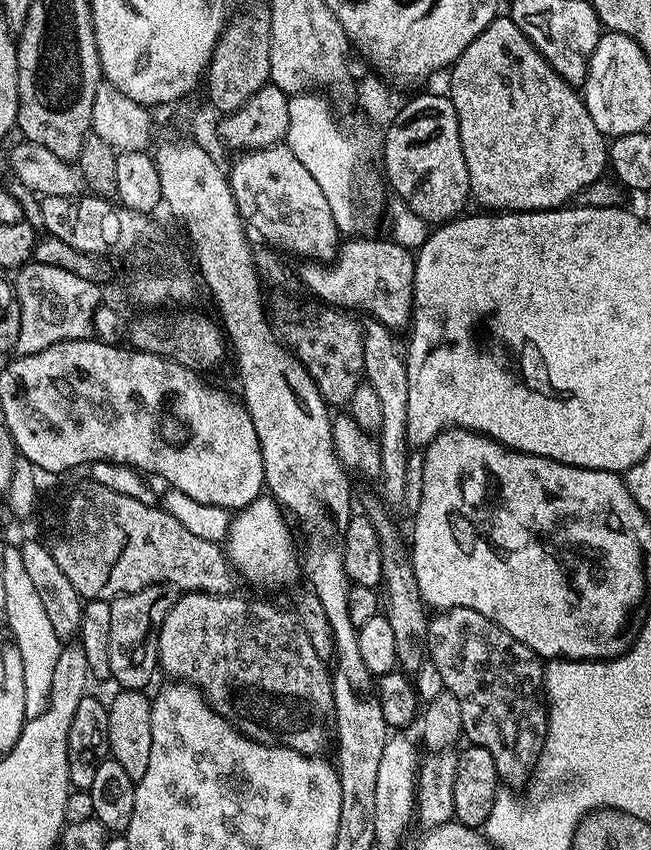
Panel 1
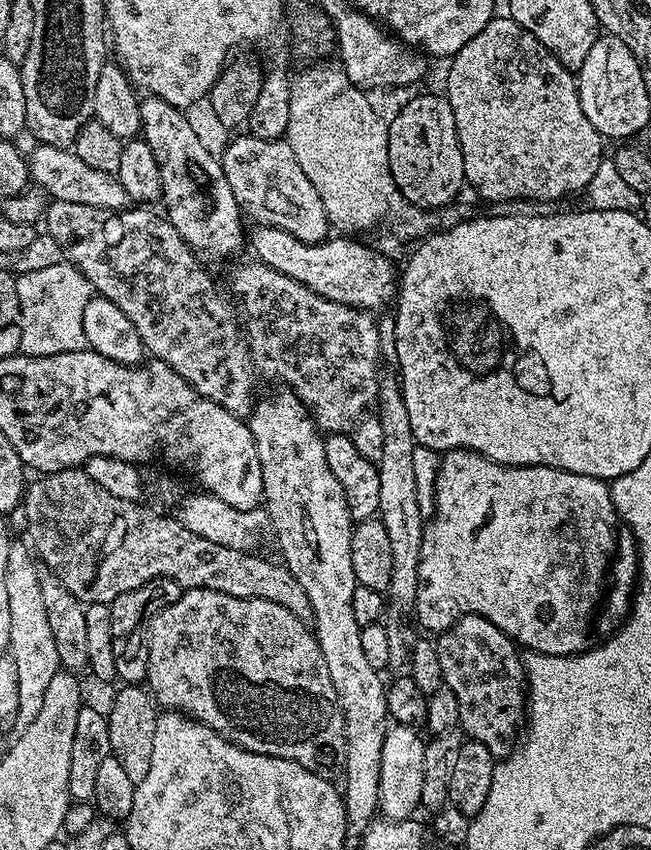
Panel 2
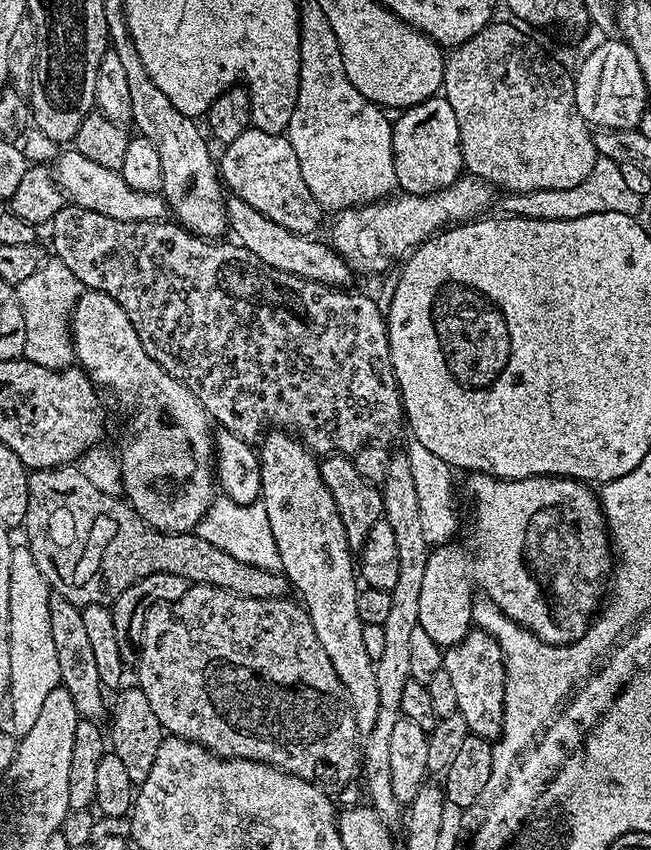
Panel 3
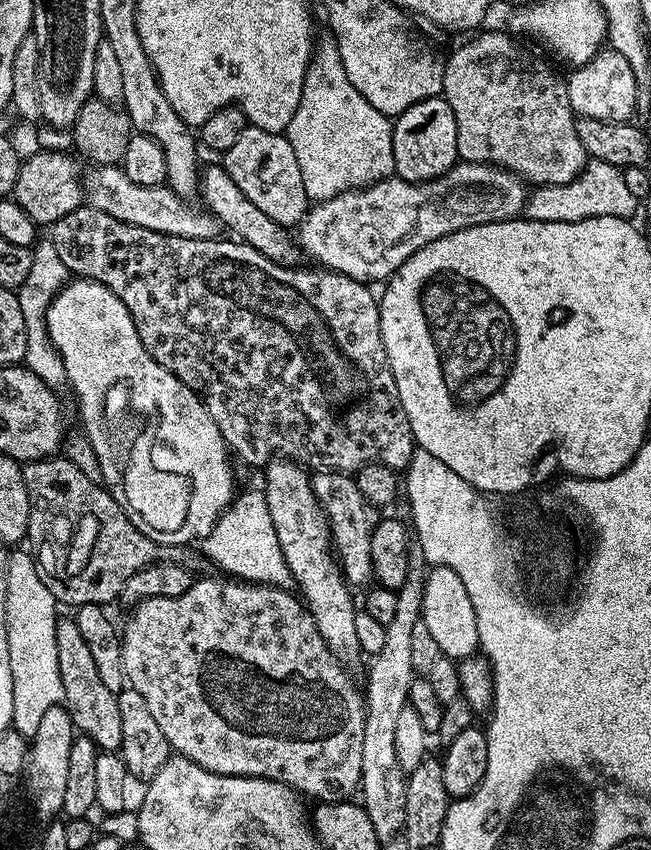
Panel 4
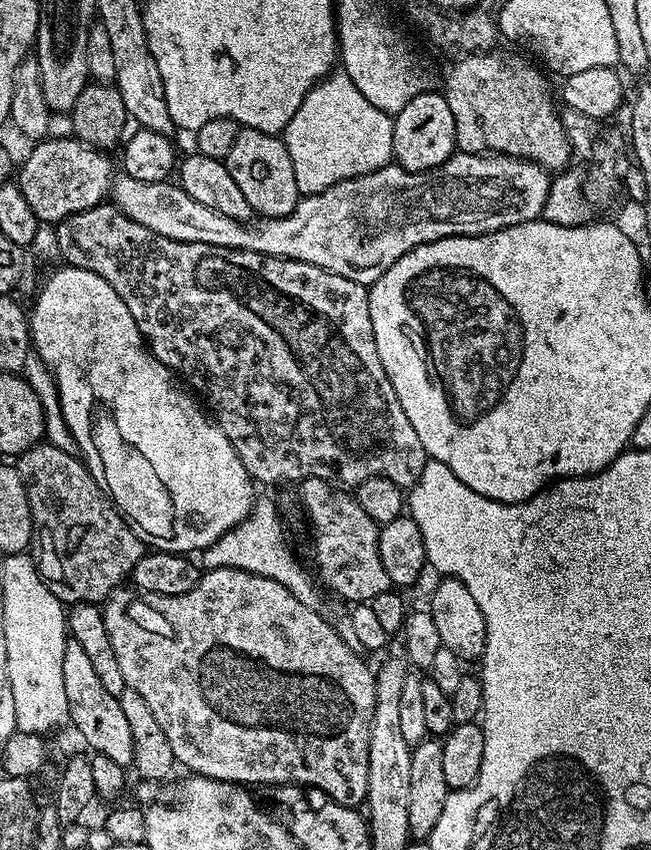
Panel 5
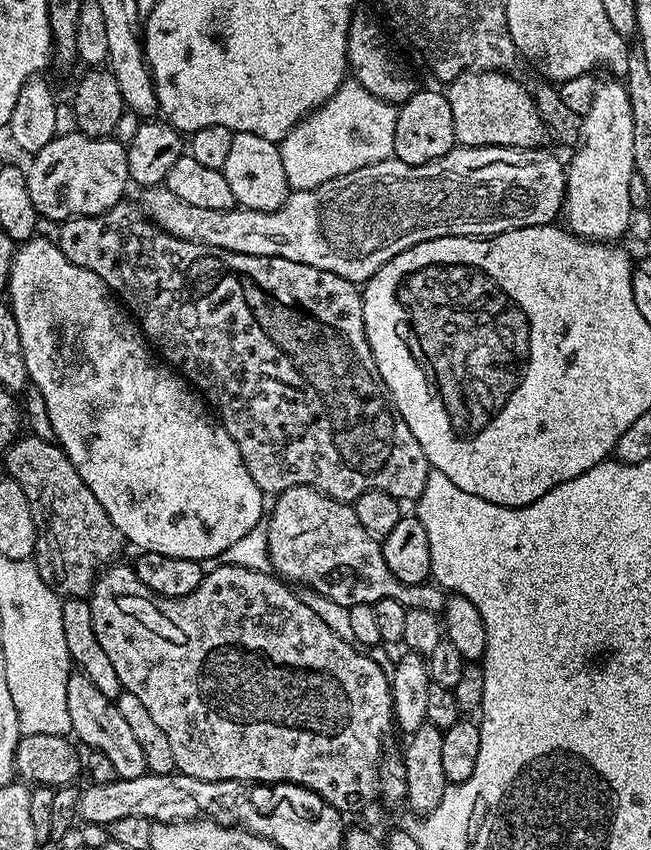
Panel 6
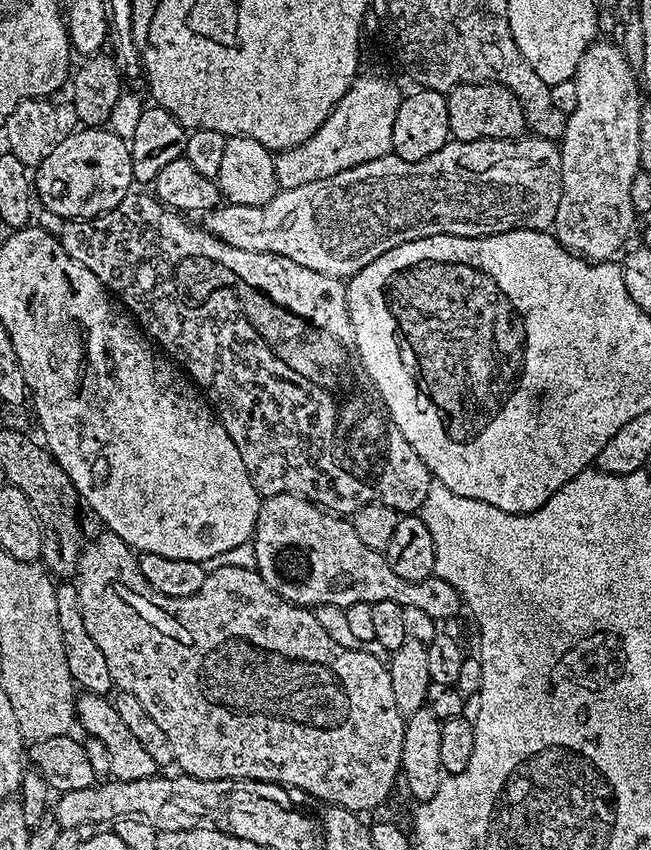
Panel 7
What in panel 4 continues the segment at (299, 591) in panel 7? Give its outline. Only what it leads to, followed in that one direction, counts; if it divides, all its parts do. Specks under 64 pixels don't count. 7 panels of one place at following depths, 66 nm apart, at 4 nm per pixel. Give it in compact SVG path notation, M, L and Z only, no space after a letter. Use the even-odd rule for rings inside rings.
M316 470L311 473L312 489L328 519L328 528L332 531L332 547L340 561L340 568L349 585L373 583L372 563L370 562L370 534L374 526L382 519L381 513L373 504L366 502L362 490L358 490L351 475L335 470Z

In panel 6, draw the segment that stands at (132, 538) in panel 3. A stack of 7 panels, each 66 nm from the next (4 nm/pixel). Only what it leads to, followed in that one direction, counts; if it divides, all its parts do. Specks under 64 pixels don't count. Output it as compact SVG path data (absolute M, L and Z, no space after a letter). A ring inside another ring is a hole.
M24 434L3 449L2 456L5 473L22 486L28 499L36 527L34 563L42 578L61 597L87 597L101 569L111 565L126 548L124 535L110 522L59 444Z

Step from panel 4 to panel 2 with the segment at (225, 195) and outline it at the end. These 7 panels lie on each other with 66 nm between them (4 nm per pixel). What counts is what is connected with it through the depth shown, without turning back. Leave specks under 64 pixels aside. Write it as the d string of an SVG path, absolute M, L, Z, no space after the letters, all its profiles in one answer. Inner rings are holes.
M256 224L253 229L250 232L250 248L252 244L256 251L255 259L259 263L278 270L278 274L286 274L286 278L294 278L294 282L302 282L302 286L314 290L314 294L322 294L322 298L330 302L344 303L351 308L377 310L387 304L389 307L396 299L398 268L382 253L359 244L356 241L359 239L336 234L319 244L307 244L294 238L294 234L286 234L286 230L278 230L274 226Z

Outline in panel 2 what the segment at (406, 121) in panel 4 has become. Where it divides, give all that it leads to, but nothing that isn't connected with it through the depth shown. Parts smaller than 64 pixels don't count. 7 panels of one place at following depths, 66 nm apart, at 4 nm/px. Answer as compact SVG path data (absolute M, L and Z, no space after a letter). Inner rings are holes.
M425 94L414 98L388 124L390 174L398 190L419 208L445 208L465 187L462 150L454 126L454 114L443 95Z

